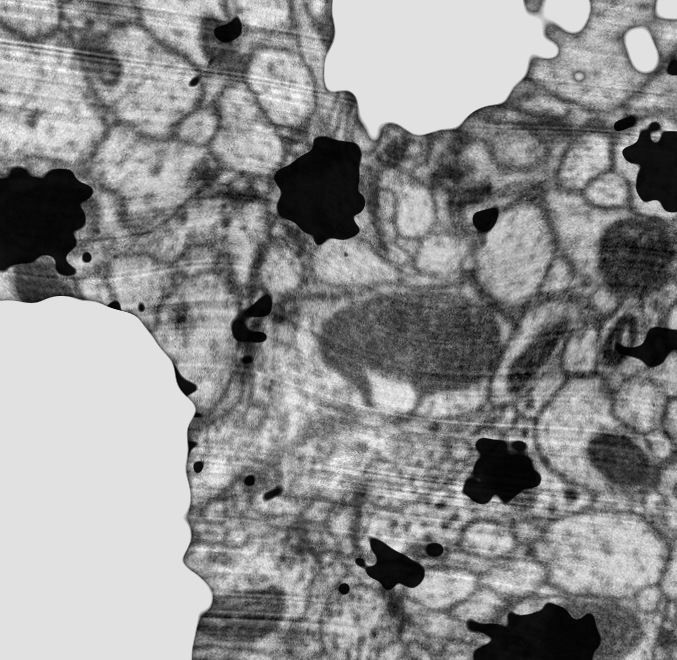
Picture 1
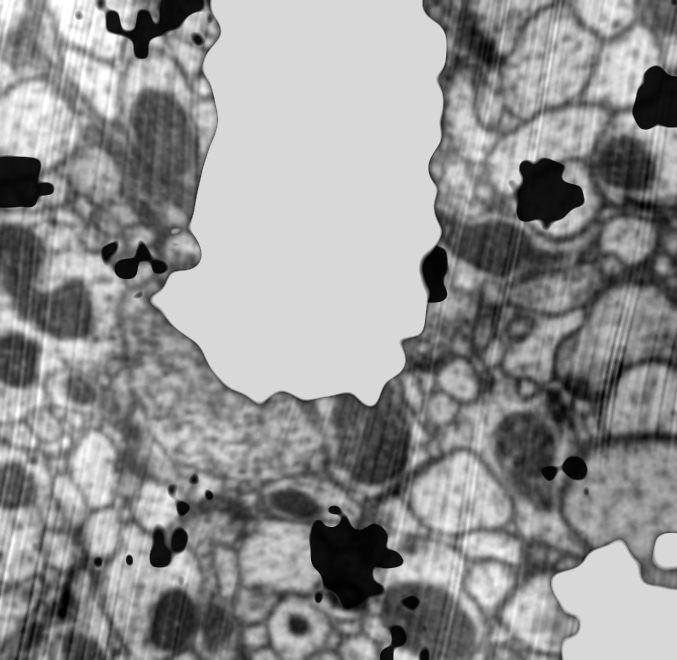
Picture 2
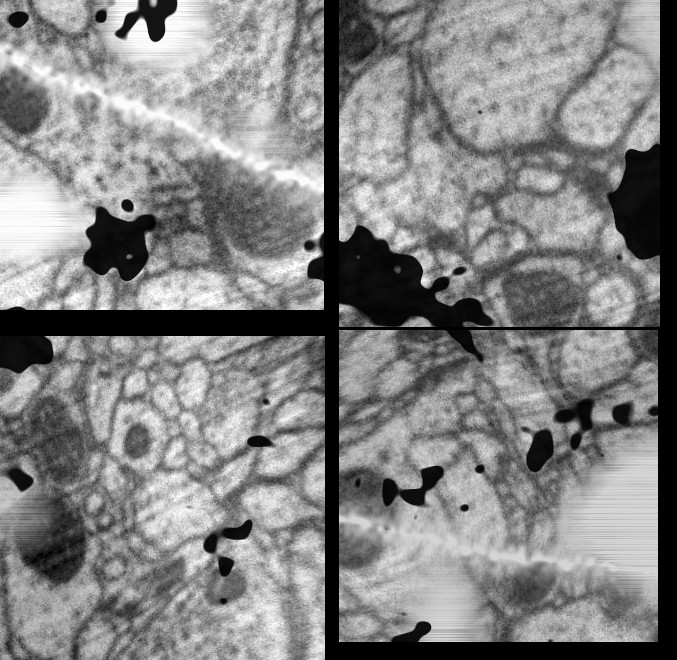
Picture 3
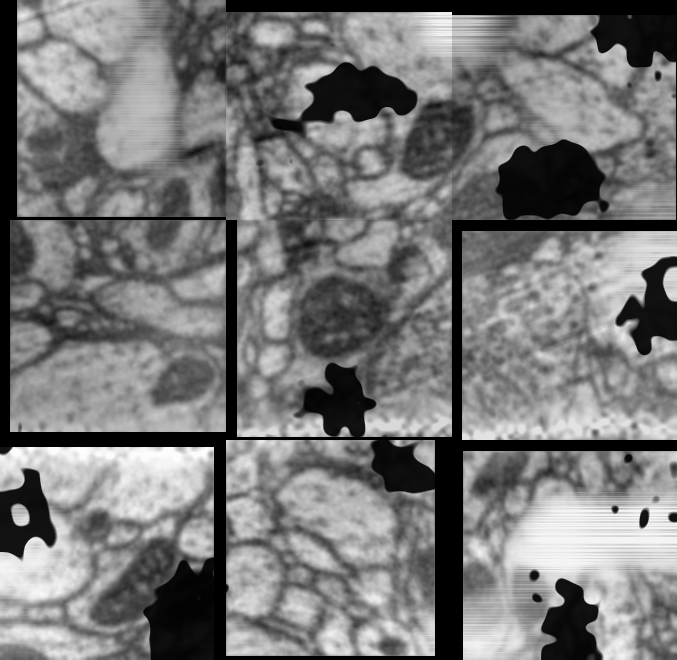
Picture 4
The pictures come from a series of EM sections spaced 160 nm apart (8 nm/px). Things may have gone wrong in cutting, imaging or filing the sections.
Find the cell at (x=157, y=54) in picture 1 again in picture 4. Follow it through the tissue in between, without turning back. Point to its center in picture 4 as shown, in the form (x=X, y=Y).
(x=105, y=20)

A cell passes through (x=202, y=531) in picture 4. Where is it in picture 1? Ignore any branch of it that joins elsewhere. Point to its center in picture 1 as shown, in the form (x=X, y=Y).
(x=609, y=191)

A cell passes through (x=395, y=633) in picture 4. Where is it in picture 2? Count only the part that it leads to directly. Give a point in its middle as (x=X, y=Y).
(x=296, y=627)

